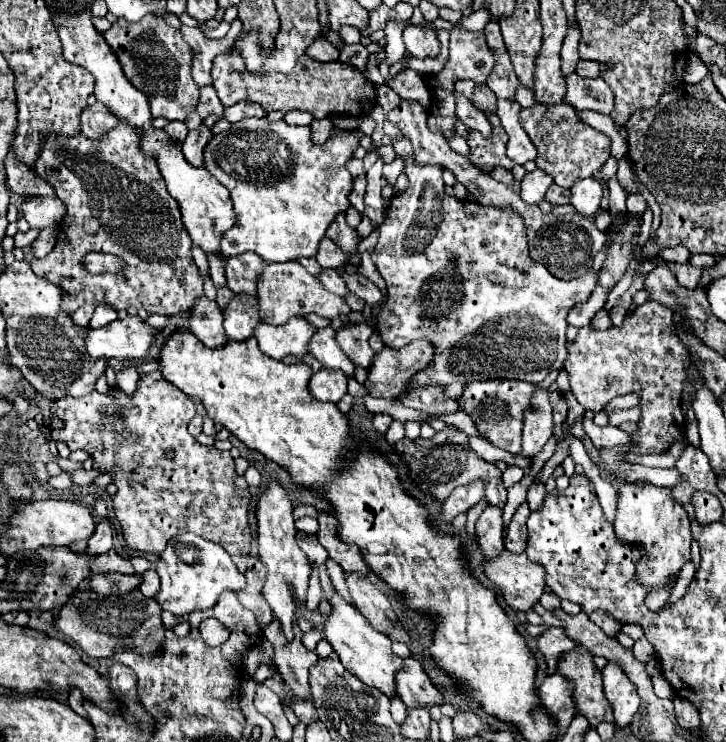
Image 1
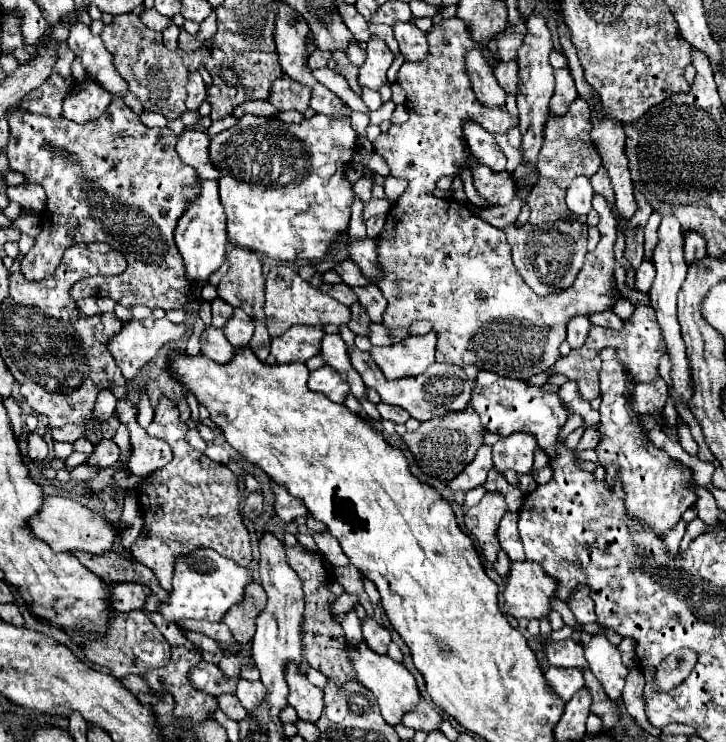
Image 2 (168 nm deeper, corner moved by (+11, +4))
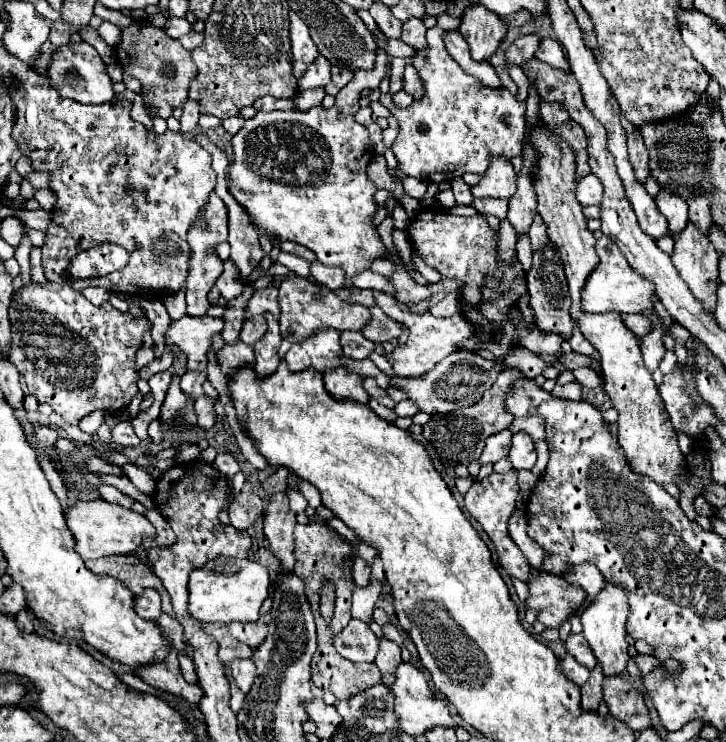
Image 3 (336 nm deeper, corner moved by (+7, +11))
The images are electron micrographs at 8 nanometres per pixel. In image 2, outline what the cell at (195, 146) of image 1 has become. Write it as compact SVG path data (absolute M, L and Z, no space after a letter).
M186 129L178 137L176 151L180 153L180 159L186 165L196 169L198 177L202 177L202 179L220 179L220 173L214 169L214 165L208 159L208 143L210 143L210 137L204 131Z

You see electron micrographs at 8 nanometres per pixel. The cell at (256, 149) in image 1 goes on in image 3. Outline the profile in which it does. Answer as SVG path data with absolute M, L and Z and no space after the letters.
M380 48L380 50L376 52L376 66L374 66L374 70L358 70L358 72L354 72L354 78L340 90L340 104L336 104L334 108L326 110L326 108L322 108L322 106L318 106L318 108L310 108L310 110L306 110L306 112L300 112L300 110L290 110L290 112L268 112L268 114L266 114L266 112L258 112L254 118L246 120L246 124L242 126L242 130L232 138L234 162L232 162L230 180L228 180L228 190L230 190L230 194L248 210L250 218L254 220L254 224L260 226L260 230L266 232L270 238L278 236L280 240L290 240L290 242L296 242L296 244L300 244L300 246L306 246L308 250L312 250L312 252L316 254L316 258L318 258L322 264L342 268L342 270L346 272L344 288L352 288L352 286L354 286L354 284L352 284L352 276L356 276L356 274L362 272L362 270L368 270L368 268L372 266L374 260L386 256L386 248L384 248L384 244L382 244L382 240L380 240L380 236L378 236L378 232L376 232L376 224L372 222L372 218L374 218L374 214L376 214L374 194L376 194L378 188L368 180L368 174L366 174L368 162L370 162L370 158L372 158L372 154L374 154L374 148L372 148L368 130L366 130L362 124L358 124L356 118L354 118L356 110L360 108L360 104L358 104L360 92L362 92L364 88L378 86L380 80L384 78L384 74L386 74L386 58L388 58L386 52Z

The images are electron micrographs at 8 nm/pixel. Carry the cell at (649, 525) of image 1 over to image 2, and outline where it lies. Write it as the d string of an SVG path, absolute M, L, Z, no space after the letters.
M604 349L602 371L600 371L600 443L596 447L596 455L600 465L606 469L606 485L612 487L616 479L620 479L624 489L624 505L628 517L648 525L658 537L670 531L682 518L682 513L696 503L696 495L690 489L692 475L686 469L672 465L670 457L654 447L650 441L642 437L642 427L636 423L636 413L630 409L628 399L634 387L634 381L618 361L614 349Z

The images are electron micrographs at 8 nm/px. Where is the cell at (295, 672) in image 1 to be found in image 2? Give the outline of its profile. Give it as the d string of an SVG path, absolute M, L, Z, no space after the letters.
M290 663L286 667L286 683L290 687L288 703L296 709L298 719L316 723L316 719L320 717L320 713L324 709L322 689L312 685L308 681L308 677L304 675L304 671L300 667L296 667L296 663Z

